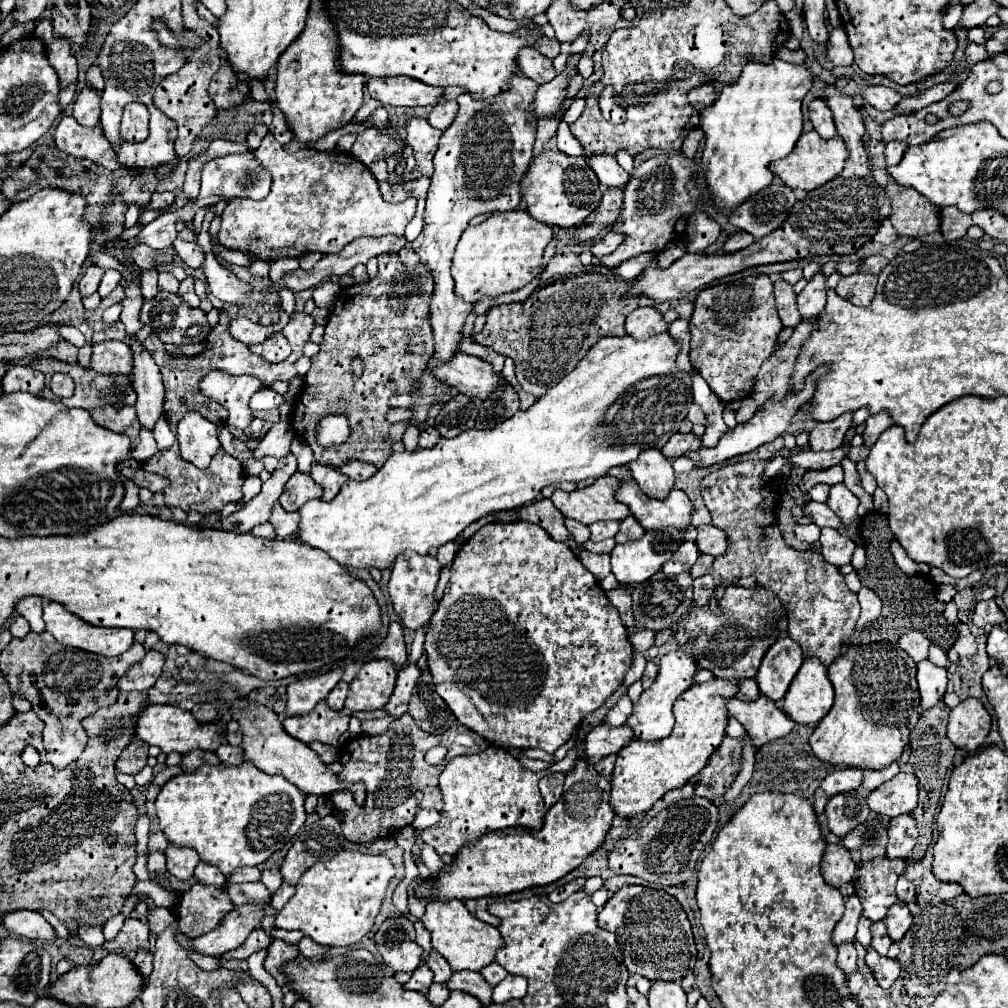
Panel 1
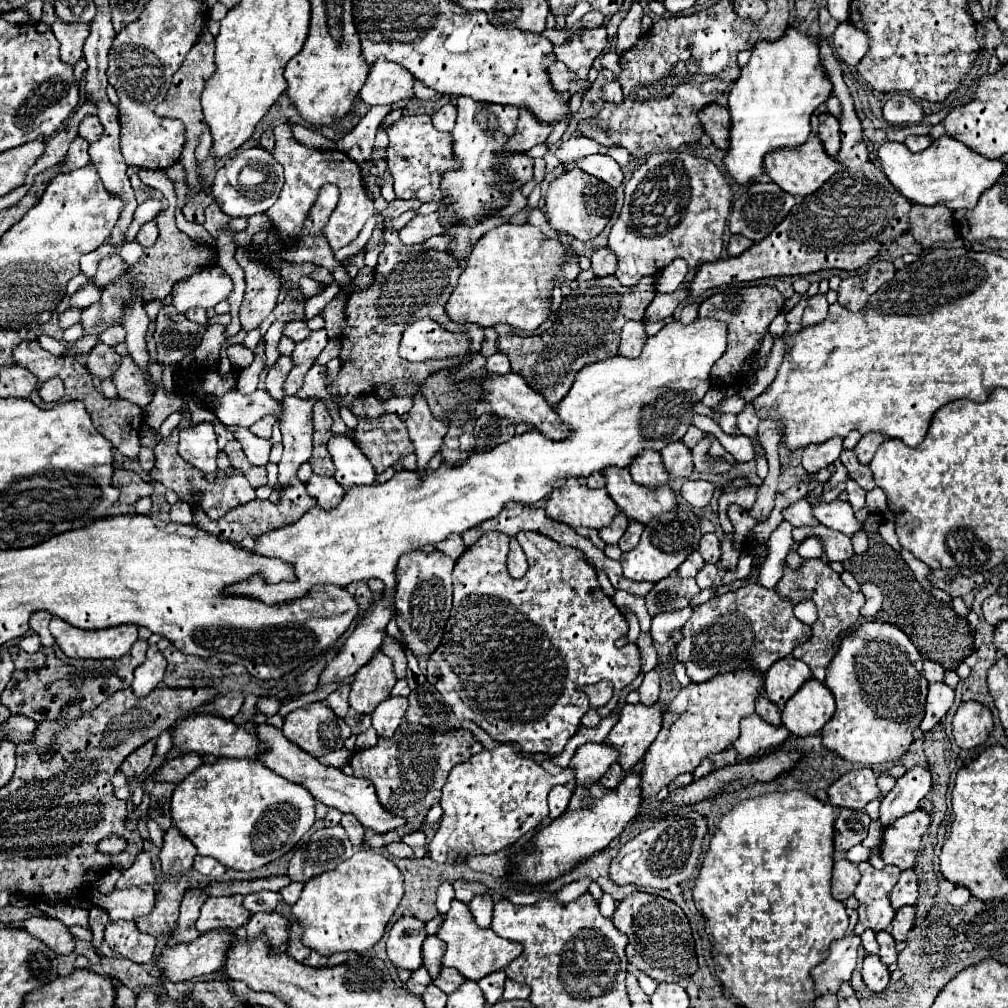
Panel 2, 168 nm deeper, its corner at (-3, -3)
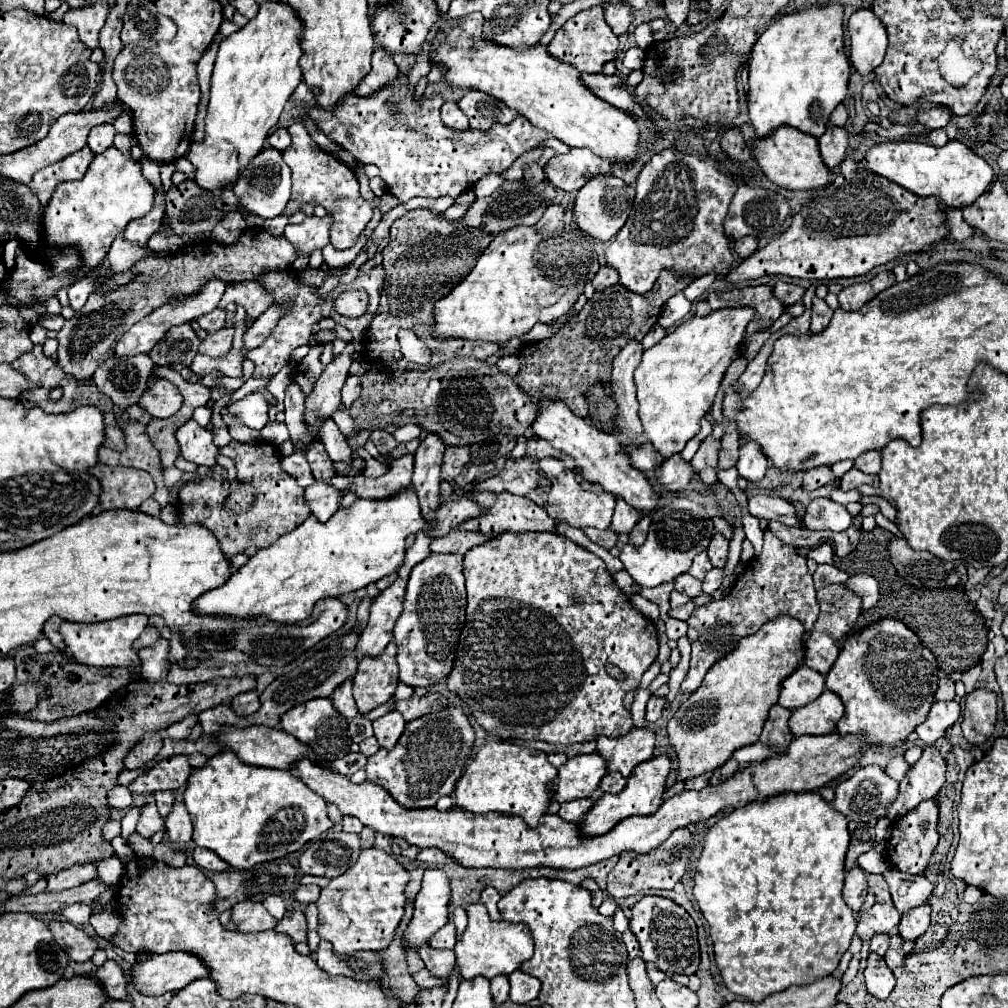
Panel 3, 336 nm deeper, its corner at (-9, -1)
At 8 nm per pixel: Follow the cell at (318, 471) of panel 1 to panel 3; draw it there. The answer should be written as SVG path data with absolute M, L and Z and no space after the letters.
M315 481L311 487L307 487L305 495L307 495L307 501L311 503L311 513L321 523L325 523L339 509L339 503L341 503L341 491L323 481Z

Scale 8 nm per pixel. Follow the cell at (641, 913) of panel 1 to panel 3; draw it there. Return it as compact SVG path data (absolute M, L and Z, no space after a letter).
M645 895L631 907L629 929L641 945L641 959L647 965L657 967L667 977L671 975L693 975L699 969L699 943L697 925L691 915L671 899Z

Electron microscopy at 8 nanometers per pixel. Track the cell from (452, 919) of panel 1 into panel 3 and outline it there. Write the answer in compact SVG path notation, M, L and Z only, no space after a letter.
M471 903L467 905L465 911L469 923L453 949L463 979L473 979L477 975L483 975L487 979L493 979L497 975L509 975L533 955L533 939L525 923L507 923L507 921L495 923L489 919L487 909L481 903Z

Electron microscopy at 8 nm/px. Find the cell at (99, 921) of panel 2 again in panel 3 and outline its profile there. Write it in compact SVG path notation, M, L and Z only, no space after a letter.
M105 961L105 963L97 969L95 977L103 983L105 993L107 993L111 999L123 999L123 1001L129 999L129 1001L131 1001L131 997L129 997L129 993L127 993L127 979L125 979L123 969L119 967L117 961Z

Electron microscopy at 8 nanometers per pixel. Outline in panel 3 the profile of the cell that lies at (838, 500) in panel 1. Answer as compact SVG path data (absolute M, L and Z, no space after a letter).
M813 499L803 517L805 527L809 529L831 529L845 531L851 525L851 515L845 505L839 505L831 499Z

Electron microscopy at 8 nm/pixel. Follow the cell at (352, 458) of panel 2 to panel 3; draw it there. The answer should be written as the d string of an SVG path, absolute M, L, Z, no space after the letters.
M327 419L327 423L323 423L323 427L321 427L321 441L323 441L329 457L335 463L351 465L351 461L353 461L353 449L349 447L347 437L339 431L339 427L335 425L333 419Z

